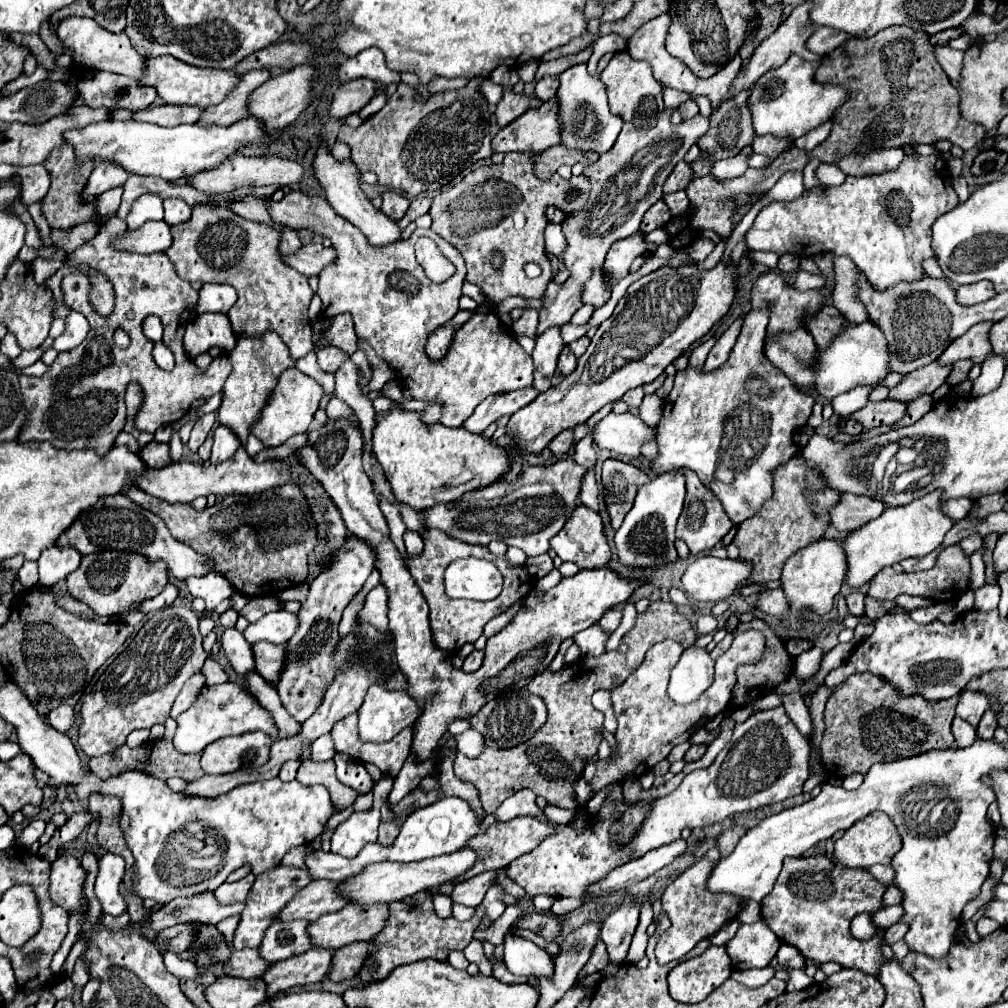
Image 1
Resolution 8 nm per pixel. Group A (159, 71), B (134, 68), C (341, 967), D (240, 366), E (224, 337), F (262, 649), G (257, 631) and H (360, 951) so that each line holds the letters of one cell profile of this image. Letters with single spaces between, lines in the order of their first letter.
A
B
C H
D
E
F
G

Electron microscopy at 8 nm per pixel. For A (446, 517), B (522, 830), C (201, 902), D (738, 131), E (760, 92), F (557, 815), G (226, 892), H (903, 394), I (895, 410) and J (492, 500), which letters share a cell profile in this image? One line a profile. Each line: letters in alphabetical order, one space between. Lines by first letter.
A J
B
C
D
E
F
G
H
I

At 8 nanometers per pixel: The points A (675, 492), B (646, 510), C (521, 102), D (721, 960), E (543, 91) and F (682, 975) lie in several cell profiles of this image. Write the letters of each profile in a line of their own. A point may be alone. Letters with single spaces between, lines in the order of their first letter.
A B
C
D F
E

